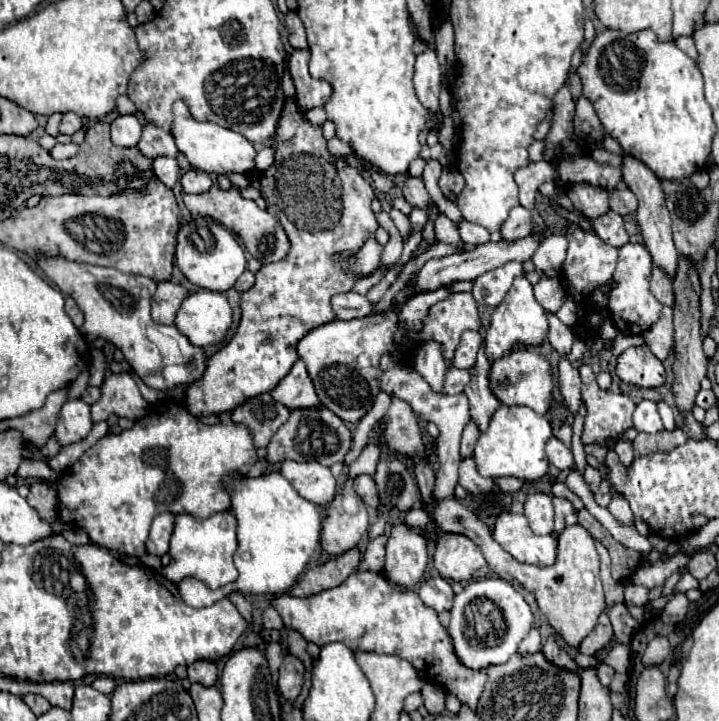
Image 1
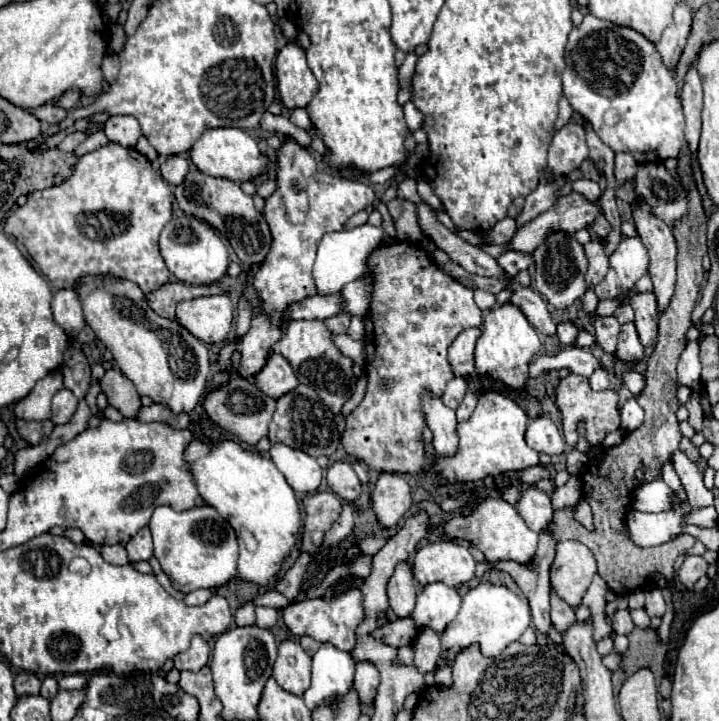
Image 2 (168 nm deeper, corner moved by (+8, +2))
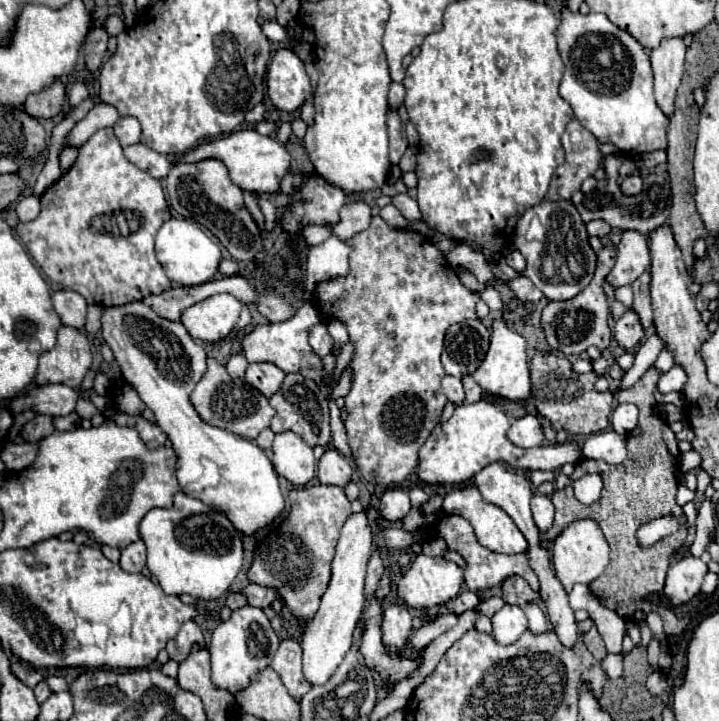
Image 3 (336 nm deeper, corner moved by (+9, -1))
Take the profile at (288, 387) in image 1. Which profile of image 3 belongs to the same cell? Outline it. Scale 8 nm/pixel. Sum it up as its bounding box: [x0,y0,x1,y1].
[244,363,286,397]

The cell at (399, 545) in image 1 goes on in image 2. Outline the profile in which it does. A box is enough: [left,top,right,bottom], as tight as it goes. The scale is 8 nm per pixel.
[387,562,417,618]

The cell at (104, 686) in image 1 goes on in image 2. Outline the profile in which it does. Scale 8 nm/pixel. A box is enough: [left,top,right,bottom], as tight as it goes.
[59,674,87,690]

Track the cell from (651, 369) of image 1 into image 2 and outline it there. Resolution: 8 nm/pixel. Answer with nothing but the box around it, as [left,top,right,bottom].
[615,322,643,362]

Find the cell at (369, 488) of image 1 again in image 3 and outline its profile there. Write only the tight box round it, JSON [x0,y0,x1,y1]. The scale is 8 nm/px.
[316,449,352,487]

